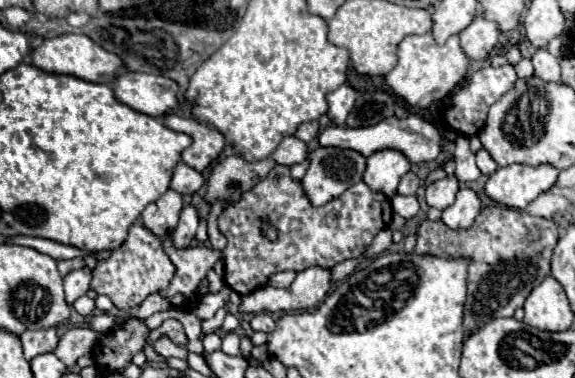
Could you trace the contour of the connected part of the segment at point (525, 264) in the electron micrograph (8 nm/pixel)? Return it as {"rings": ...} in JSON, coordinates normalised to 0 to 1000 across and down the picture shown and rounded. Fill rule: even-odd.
{"rings":[[[854,542],[843,548],[823,601],[809,611],[777,606],[767,585],[736,585],[729,601],[722,669],[816,690],[812,796],[805,828],[805,876],[809,892],[816,892],[861,839],[892,839],[896,817],[913,802],[923,765],[930,765],[930,754],[937,754],[937,743],[944,743],[955,722],[965,648],[969,595],[958,579]]]}

